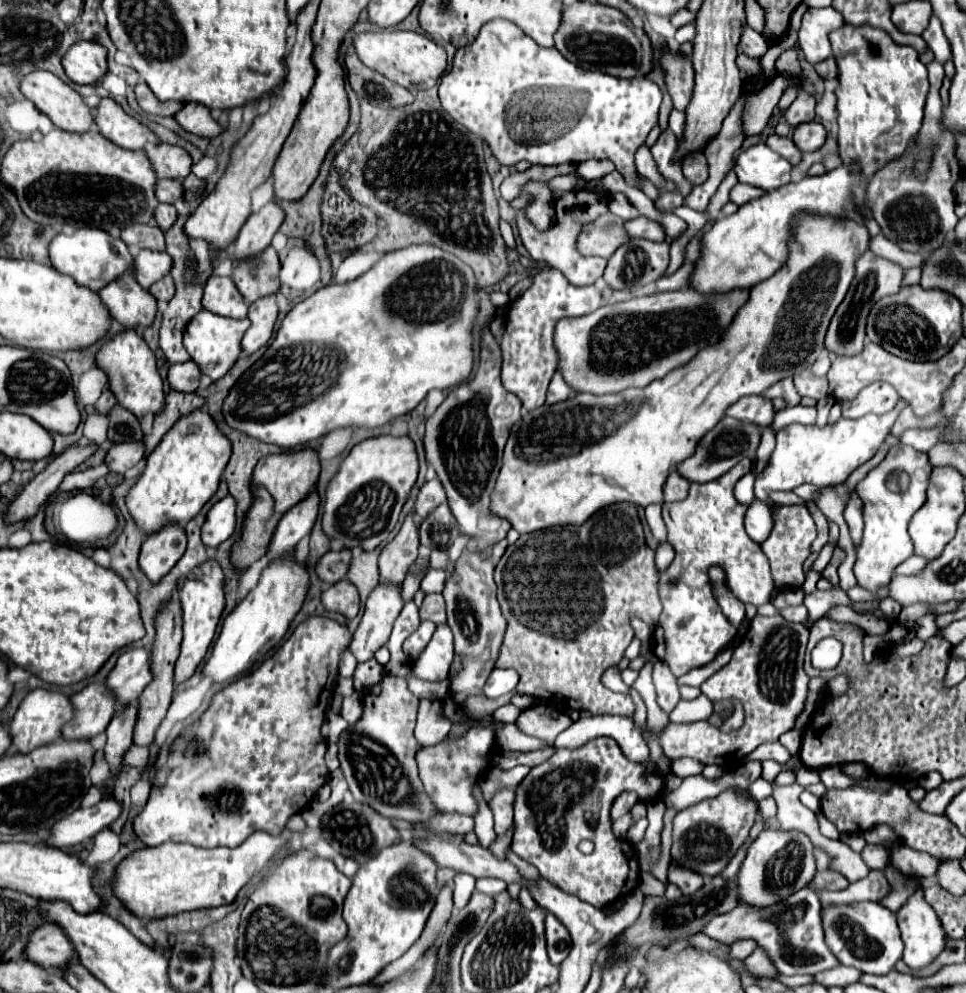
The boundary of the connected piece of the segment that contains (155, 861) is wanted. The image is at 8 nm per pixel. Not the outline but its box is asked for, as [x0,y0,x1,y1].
[115,831,287,917]

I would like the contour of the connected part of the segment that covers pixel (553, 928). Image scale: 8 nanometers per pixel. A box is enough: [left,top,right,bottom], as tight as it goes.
[545,913,573,965]

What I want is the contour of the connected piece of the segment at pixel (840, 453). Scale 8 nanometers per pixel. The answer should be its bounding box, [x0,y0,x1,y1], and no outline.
[755,401,905,503]

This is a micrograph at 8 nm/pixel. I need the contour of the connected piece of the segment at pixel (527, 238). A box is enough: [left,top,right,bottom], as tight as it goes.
[517,191,607,285]

